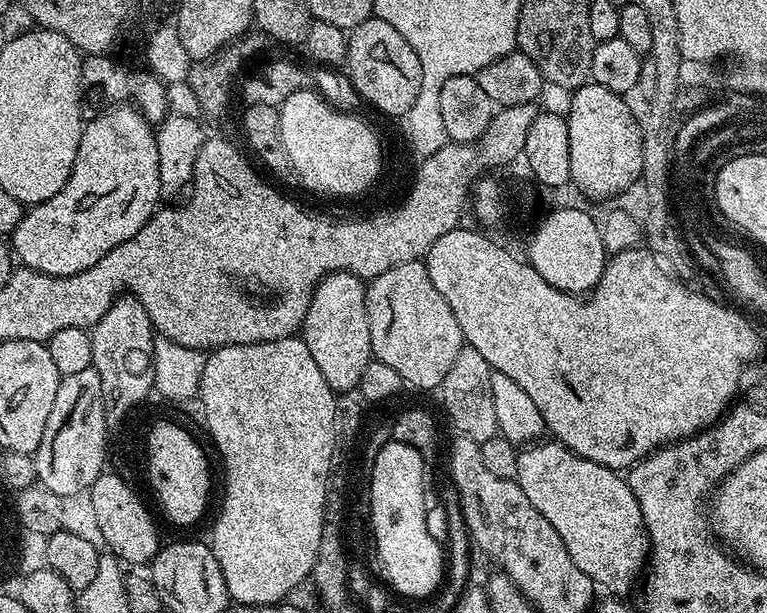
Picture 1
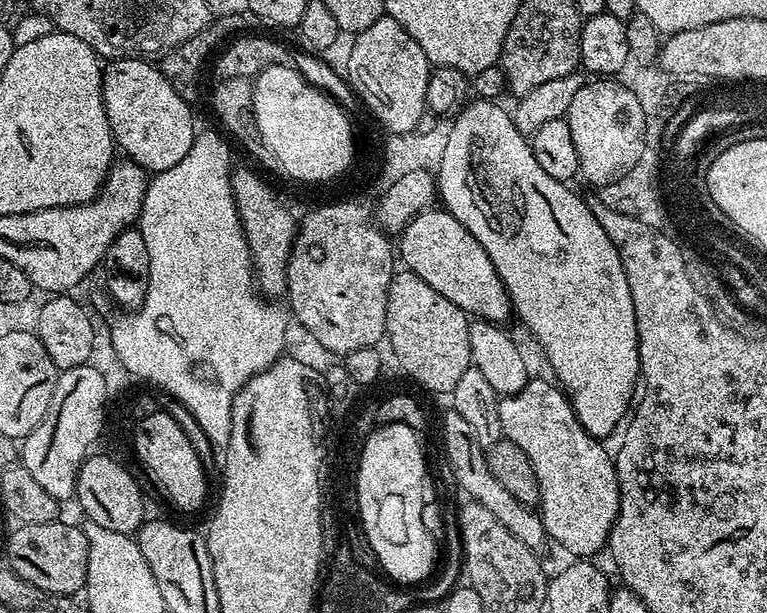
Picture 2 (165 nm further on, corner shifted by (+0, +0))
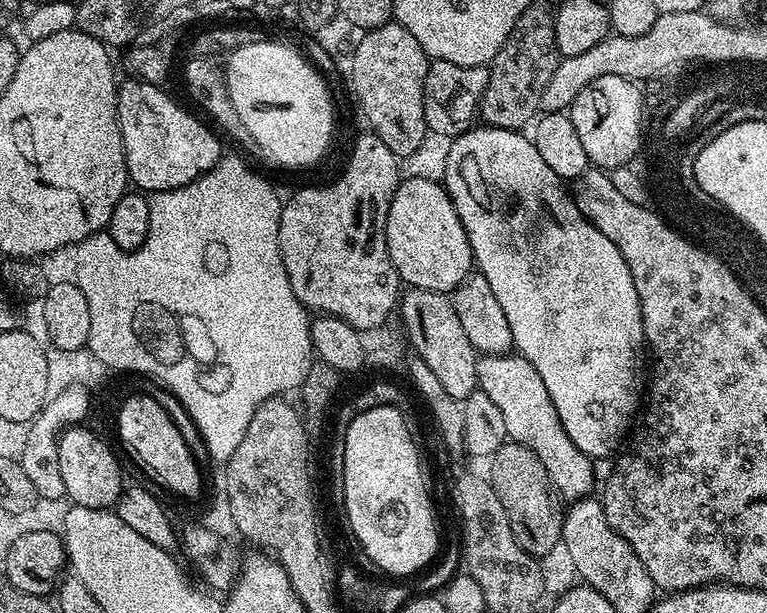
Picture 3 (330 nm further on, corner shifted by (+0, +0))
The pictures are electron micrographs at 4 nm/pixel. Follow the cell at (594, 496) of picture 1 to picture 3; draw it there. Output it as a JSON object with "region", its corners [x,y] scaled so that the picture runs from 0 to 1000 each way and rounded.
{"region":[[[677,577],[627,579],[621,591],[621,625],[625,638],[632,639],[649,661],[649,669],[654,669],[662,718],[696,734],[707,747],[707,760],[712,760],[712,773],[717,773],[717,786],[731,811],[741,819],[763,814],[777,790],[773,746],[759,741],[743,708],[738,708],[728,669],[722,669],[717,636],[712,636],[712,623],[707,623],[692,591]]]}

